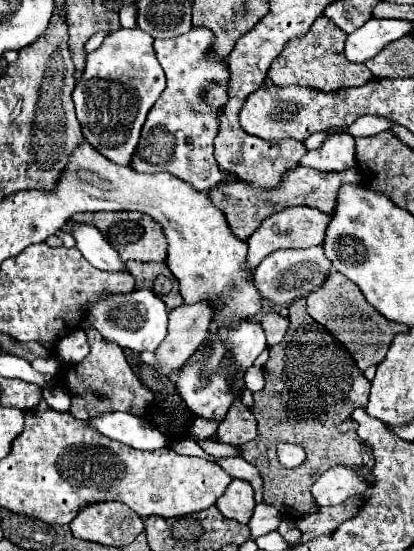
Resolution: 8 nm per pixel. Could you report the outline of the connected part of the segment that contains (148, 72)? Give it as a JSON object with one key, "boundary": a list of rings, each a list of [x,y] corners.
{"boundary":[[[119,29],[105,37],[99,49],[87,55],[73,101],[87,143],[107,159],[129,165],[149,109],[165,89],[165,73],[153,51],[153,37],[141,29]]]}

